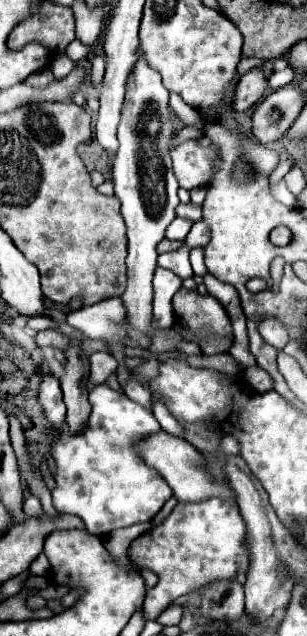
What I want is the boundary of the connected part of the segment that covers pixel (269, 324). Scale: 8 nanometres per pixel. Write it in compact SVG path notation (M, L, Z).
M274 316L260 322L260 334L268 344L272 344L278 350L282 350L288 344L288 332L286 332L284 324Z

